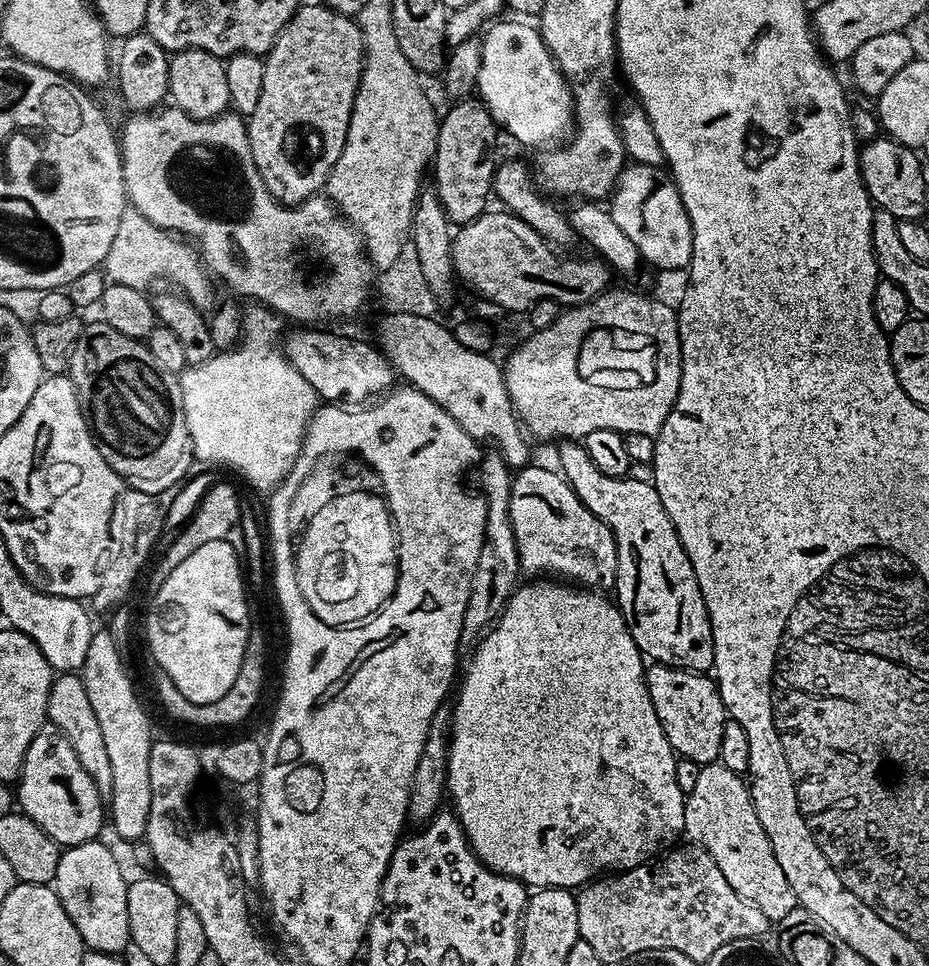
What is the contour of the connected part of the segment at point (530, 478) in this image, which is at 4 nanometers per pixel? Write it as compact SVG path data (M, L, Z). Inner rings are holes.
M525 466L513 475L510 494L510 522L514 526L521 569L525 573L532 572L528 574L540 574L543 573L540 572L543 568L549 568L552 571L549 573L565 572L566 575L573 576L568 578L589 590L615 589L618 554L612 531L594 514L590 514L590 510L576 497L574 490L559 471L551 472L548 468L532 467Z

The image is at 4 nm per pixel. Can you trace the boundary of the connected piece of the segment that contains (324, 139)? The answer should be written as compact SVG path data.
M316 2L316 4L301 3L300 7L296 9L296 13L290 18L290 22L286 22L286 26L278 34L272 49L264 56L264 65L266 66L266 75L262 78L262 94L258 98L258 106L254 109L254 114L247 117L246 120L250 154L266 190L270 190L272 197L280 204L289 206L300 204L304 200L309 200L310 197L317 195L327 185L330 170L334 166L334 162L338 162L342 152L350 124L352 103L356 97L356 88L360 85L360 71L364 69L364 43L362 42L360 27L353 17L338 14L327 8L322 2Z

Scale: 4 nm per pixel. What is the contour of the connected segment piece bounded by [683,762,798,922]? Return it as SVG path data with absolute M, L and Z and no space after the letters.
M719 762L701 765L694 790L685 797L683 833L707 850L735 892L758 905L769 921L782 920L797 909L797 895L774 856L754 810L751 789L739 773Z

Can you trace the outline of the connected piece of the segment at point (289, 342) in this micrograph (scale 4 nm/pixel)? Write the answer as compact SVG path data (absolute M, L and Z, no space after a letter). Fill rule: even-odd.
M296 326L293 329L282 340L282 351L298 374L302 374L302 378L314 386L321 401L360 406L393 387L393 366L373 343L370 345L364 340L351 340L348 336L339 336L320 326Z

